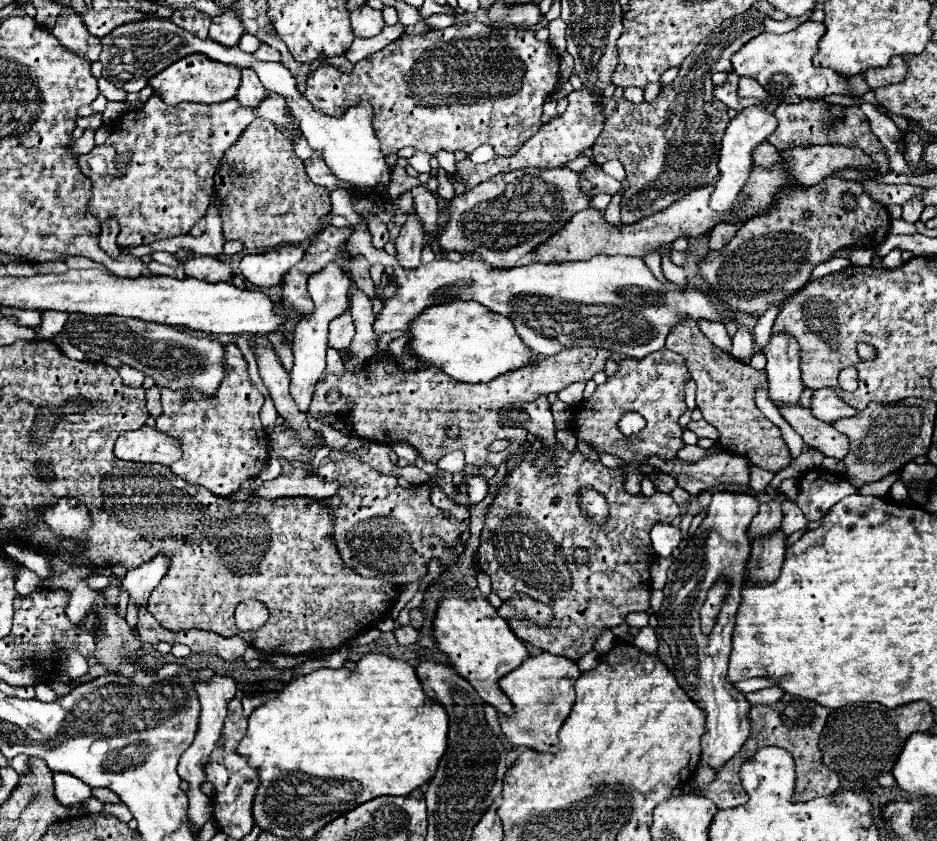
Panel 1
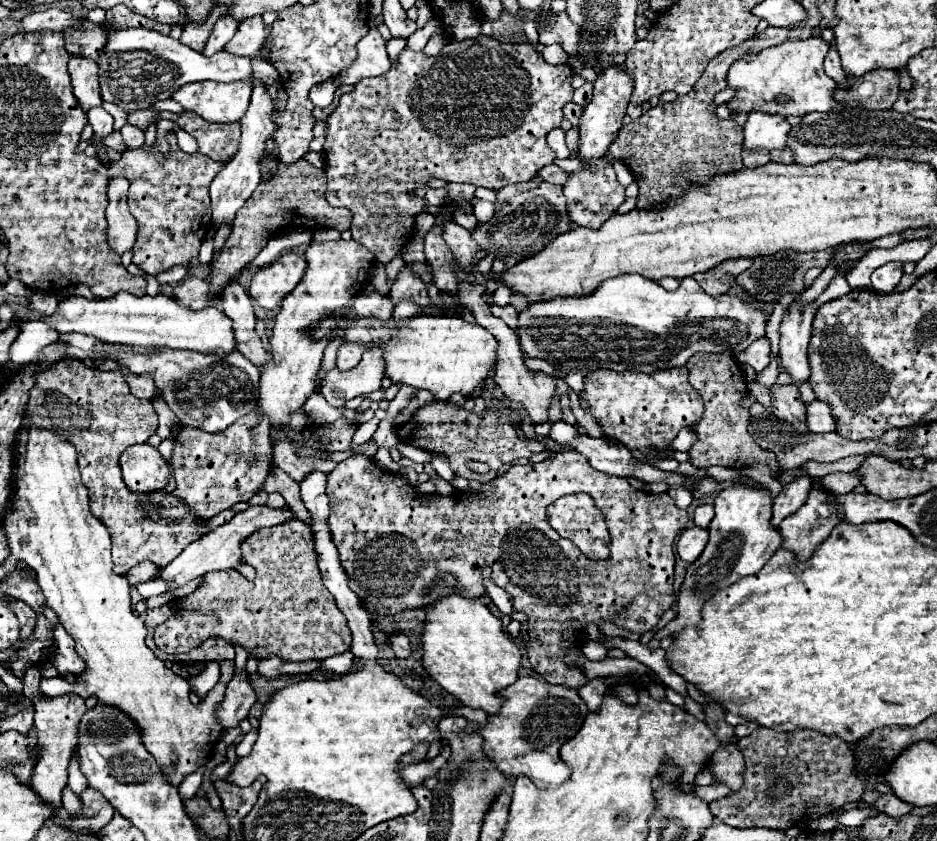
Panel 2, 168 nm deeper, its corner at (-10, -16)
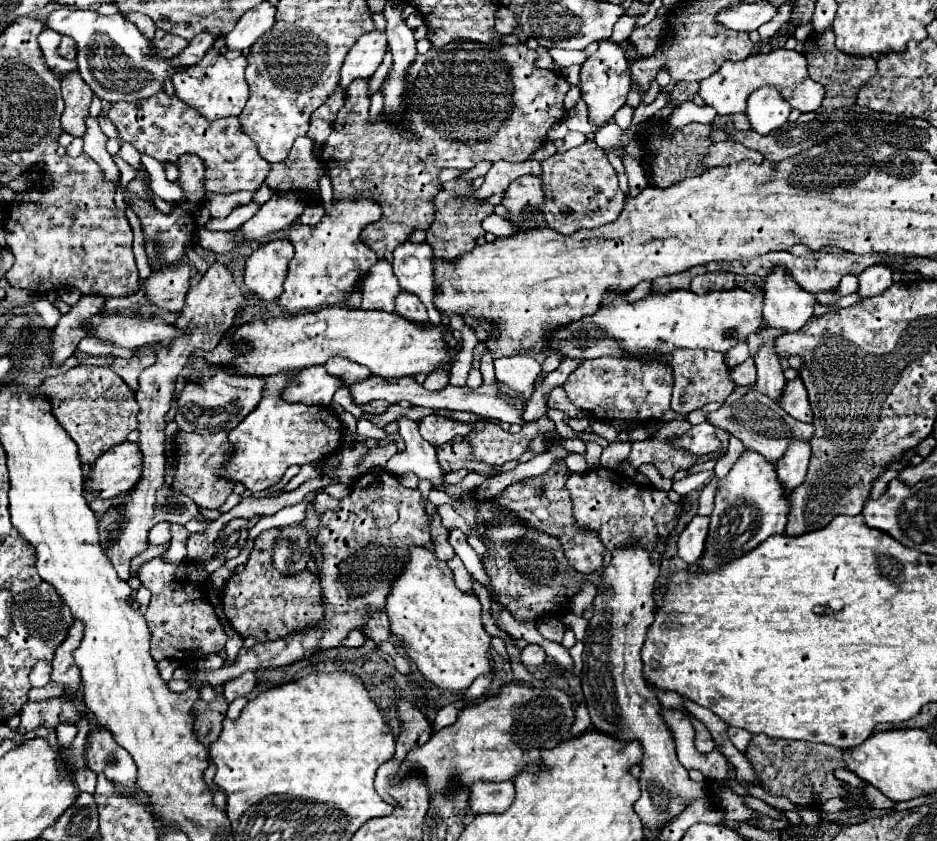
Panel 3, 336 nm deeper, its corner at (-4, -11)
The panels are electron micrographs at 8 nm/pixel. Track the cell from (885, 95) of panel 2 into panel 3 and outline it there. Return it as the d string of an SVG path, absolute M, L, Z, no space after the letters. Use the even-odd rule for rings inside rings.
M827 27L823 33L811 33L805 39L805 49L803 55L807 59L807 71L809 77L817 83L821 83L825 87L825 99L823 99L823 107L833 111L839 107L849 107L855 103L857 99L857 91L863 83L869 81L869 77L875 75L877 63L873 57L855 57L855 55L847 55L841 49L835 47L835 35L833 29Z

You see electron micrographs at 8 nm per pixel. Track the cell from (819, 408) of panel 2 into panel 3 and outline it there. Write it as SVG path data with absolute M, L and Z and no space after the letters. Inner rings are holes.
M799 377L785 383L779 403L793 419L803 421L803 423L811 423L811 407L809 407L807 391L805 391L805 385L801 383Z

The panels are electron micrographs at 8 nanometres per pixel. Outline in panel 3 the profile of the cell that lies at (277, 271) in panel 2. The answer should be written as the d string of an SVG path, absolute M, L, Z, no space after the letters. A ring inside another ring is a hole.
M287 239L271 241L255 249L245 261L245 285L263 301L277 299L283 291L283 279L289 261L293 259L293 245Z

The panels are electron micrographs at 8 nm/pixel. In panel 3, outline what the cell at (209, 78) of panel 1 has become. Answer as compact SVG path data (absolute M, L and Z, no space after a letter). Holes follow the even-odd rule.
M211 47L197 65L187 67L185 71L177 71L173 75L175 95L179 99L183 99L185 103L189 103L193 109L201 111L201 115L205 119L221 119L221 117L231 117L231 115L237 117L237 115L241 115L241 111L249 99L245 67L247 67L245 55L227 59L221 51Z

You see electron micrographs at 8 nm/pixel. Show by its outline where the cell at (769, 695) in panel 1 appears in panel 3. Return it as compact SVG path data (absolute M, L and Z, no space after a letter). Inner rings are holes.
M729 727L729 739L731 739L731 743L741 751L741 753L745 753L747 751L747 745L749 745L749 741L751 741L751 737L753 735L749 735L747 731L741 731L741 729L735 729L735 727Z

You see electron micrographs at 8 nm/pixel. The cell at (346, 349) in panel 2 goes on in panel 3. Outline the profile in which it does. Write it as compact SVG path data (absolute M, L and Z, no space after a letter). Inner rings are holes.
M329 359L325 363L325 371L329 371L331 377L337 377L343 385L365 381L371 375L367 367L349 361L349 359Z

